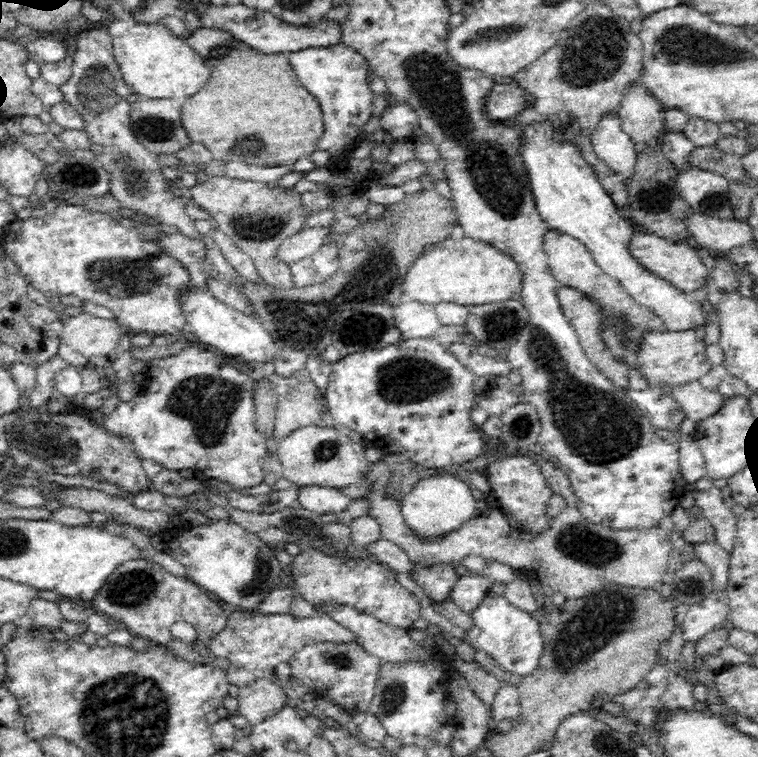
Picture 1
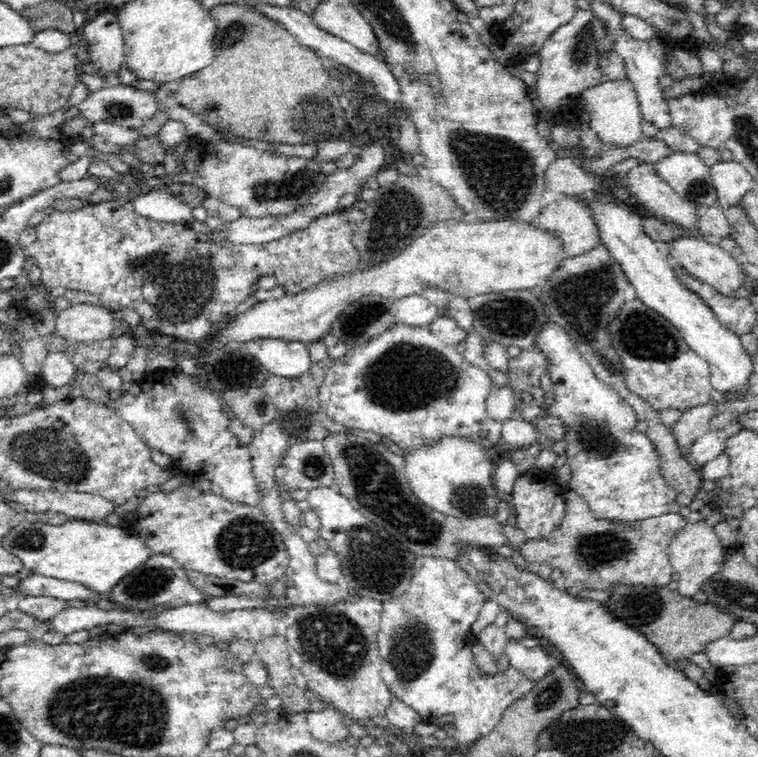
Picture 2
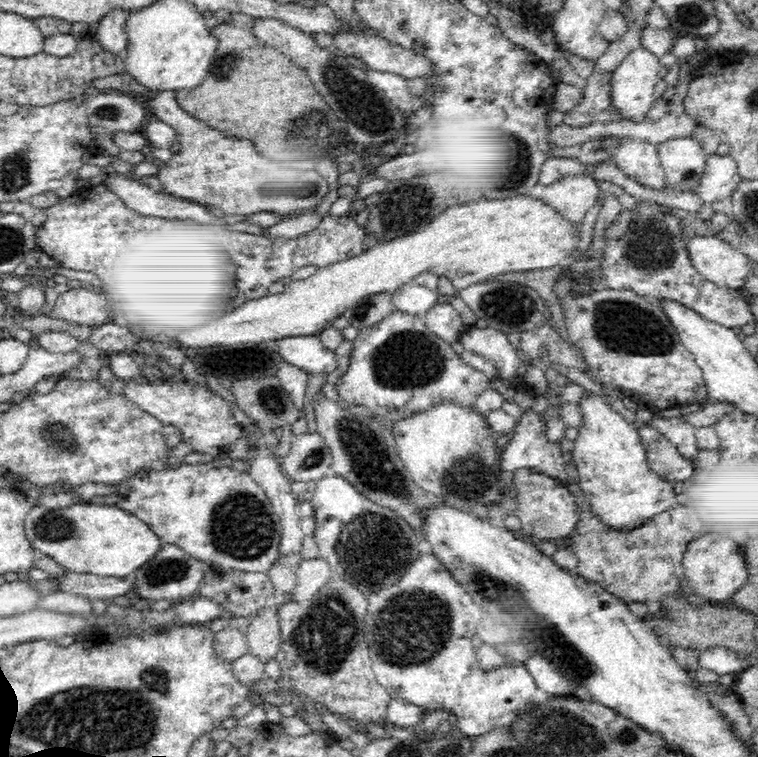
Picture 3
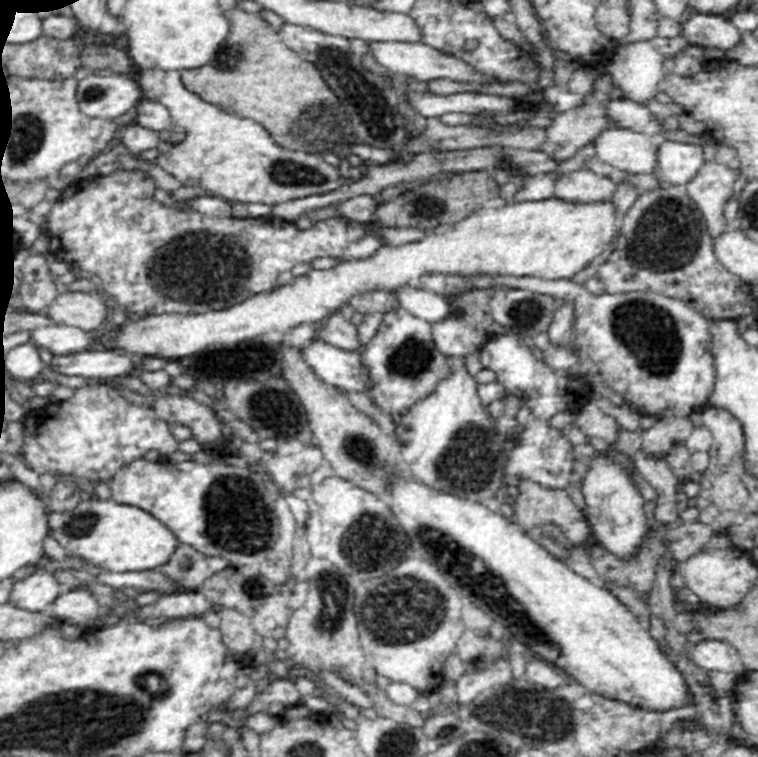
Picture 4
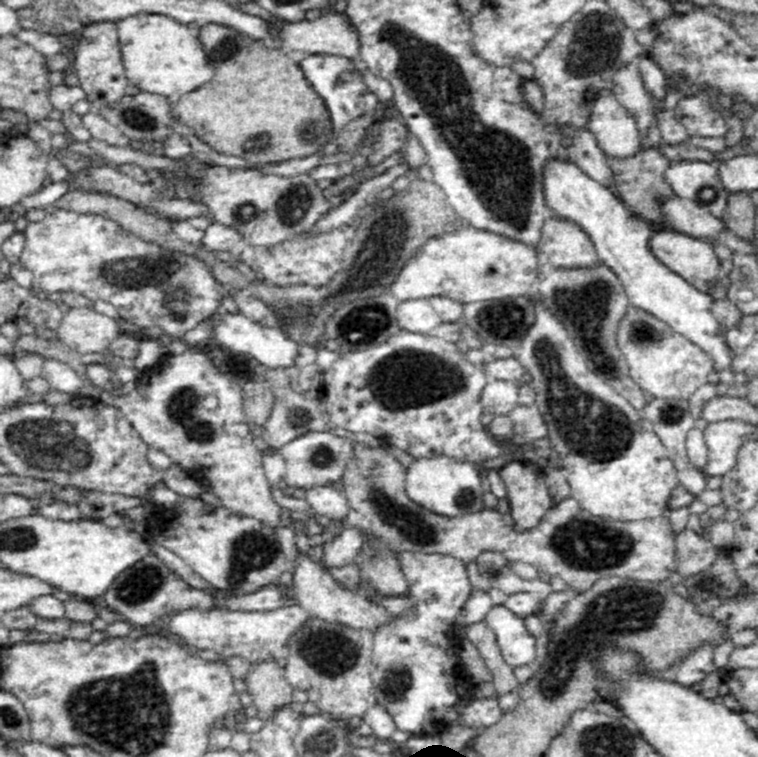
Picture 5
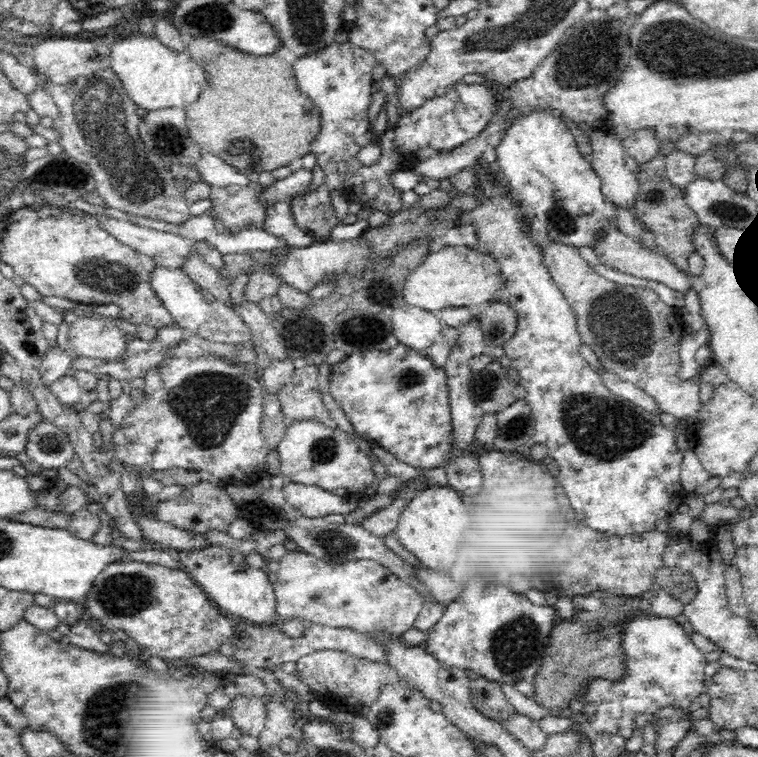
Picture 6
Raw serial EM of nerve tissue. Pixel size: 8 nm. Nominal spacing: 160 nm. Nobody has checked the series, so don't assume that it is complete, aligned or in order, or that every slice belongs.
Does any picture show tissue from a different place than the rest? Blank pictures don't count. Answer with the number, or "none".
none

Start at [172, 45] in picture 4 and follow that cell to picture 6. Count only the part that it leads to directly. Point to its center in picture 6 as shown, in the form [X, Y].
[155, 78]

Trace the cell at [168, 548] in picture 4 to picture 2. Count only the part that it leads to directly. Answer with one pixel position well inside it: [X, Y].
[99, 555]

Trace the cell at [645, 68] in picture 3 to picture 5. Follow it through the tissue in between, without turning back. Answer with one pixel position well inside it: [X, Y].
[617, 133]

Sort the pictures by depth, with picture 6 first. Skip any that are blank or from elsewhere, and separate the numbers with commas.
6, 1, 5, 2, 3, 4

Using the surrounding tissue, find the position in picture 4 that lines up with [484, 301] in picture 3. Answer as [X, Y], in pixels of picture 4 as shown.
[499, 316]

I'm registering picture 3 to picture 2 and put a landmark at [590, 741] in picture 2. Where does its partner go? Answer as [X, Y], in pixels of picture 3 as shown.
[598, 748]

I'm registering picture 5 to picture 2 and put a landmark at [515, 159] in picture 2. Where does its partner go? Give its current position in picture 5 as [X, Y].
[520, 151]

